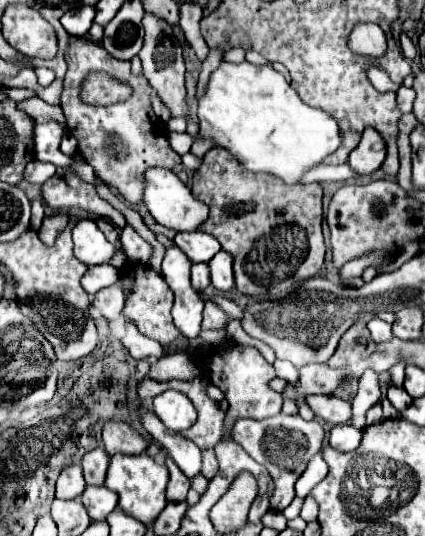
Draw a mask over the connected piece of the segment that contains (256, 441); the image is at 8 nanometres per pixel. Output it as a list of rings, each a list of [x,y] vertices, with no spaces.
[[[277,414],[265,420],[237,420],[233,426],[233,440],[239,442],[245,452],[257,460],[259,464],[263,464],[269,474],[275,480],[275,510],[281,512],[283,508],[287,508],[291,504],[291,500],[295,498],[295,480],[303,474],[303,470],[307,468],[307,462],[313,458],[313,454],[317,454],[321,450],[325,432],[323,426],[317,420],[303,420],[299,414],[287,416],[287,414]]]

